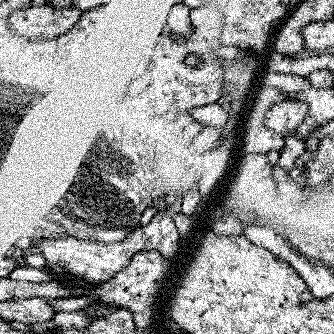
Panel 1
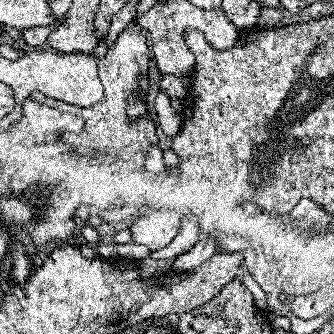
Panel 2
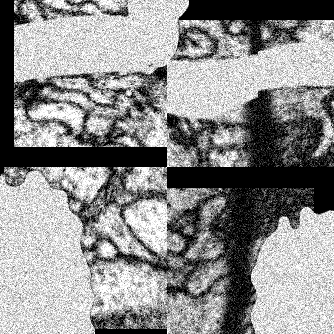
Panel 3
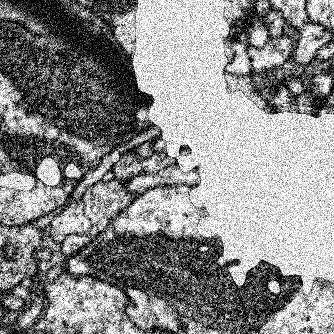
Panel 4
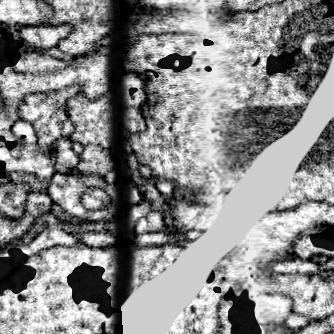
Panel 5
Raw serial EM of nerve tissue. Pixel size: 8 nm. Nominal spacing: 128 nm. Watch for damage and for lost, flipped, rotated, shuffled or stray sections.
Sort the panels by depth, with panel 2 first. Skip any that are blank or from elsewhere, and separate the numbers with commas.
2, 5, 1, 3, 4

